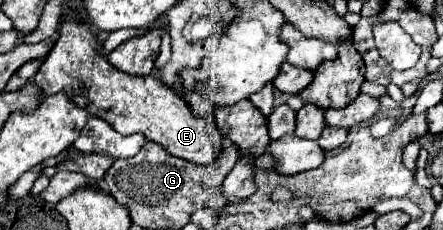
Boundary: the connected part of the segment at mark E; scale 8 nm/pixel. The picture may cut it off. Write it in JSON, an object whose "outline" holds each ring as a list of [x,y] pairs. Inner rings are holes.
{"outline":[[[67,19],[61,23],[59,39],[41,63],[33,81],[45,97],[63,91],[69,101],[85,109],[89,115],[105,119],[117,133],[141,133],[147,141],[159,143],[167,153],[197,165],[213,165],[223,149],[223,135],[219,133],[213,117],[203,119],[193,115],[191,107],[175,91],[167,89],[153,75],[131,77],[117,71],[99,55],[99,43],[89,23]]]}

